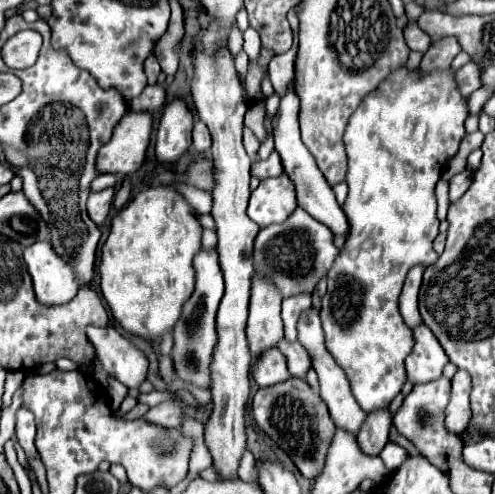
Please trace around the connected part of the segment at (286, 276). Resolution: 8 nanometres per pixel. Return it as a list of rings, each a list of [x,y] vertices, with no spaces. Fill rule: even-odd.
[[[296,207],[296,211],[284,221],[284,223],[272,223],[264,229],[260,229],[256,241],[254,241],[254,271],[256,275],[264,275],[264,279],[272,279],[276,283],[282,297],[308,293],[312,295],[318,281],[326,277],[332,263],[336,261],[336,255],[340,249],[334,245],[334,233],[324,227],[324,223],[312,219],[304,211],[304,207]]]

